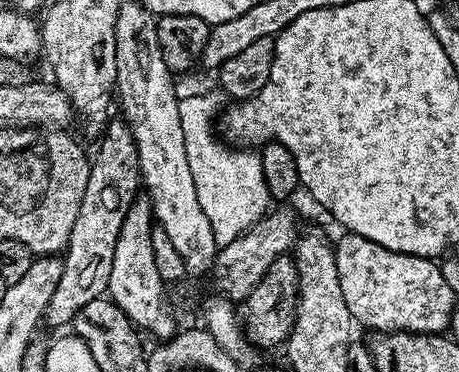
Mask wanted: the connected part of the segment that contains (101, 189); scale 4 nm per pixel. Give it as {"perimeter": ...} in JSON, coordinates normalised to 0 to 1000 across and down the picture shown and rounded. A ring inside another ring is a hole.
{"perimeter":[[[253,309],[233,328],[231,339],[224,344],[218,376],[218,395],[214,411],[203,419],[198,449],[192,470],[190,505],[183,508],[181,538],[174,540],[172,570],[166,573],[166,594],[161,608],[157,608],[155,637],[146,648],[139,683],[133,688],[135,699],[135,731],[131,734],[131,755],[122,755],[122,788],[113,788],[113,804],[105,809],[100,823],[100,844],[96,849],[98,876],[109,879],[135,879],[126,884],[144,884],[159,871],[166,841],[174,841],[174,831],[183,831],[183,820],[192,820],[192,809],[209,809],[211,804],[224,801],[233,790],[233,772],[237,766],[237,745],[244,731],[244,691],[253,667],[253,637],[261,632],[261,605],[270,605],[270,583],[279,573],[279,562],[288,548],[292,548],[294,535],[303,532],[305,524],[305,473],[301,468],[301,403],[296,401],[296,384],[288,368],[288,347],[275,333],[275,323],[264,312]]]}

